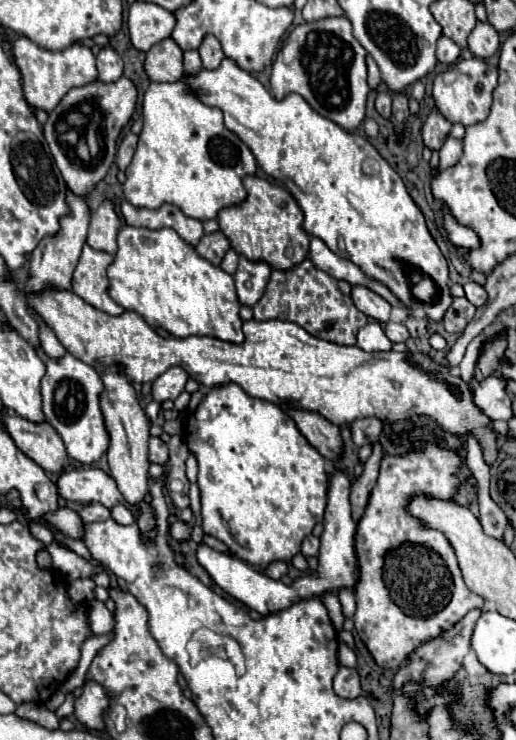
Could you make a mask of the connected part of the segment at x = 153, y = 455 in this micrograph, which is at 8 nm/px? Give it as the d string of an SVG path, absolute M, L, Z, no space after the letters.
M150 438L150 460L160 466L168 460L168 446L160 438Z

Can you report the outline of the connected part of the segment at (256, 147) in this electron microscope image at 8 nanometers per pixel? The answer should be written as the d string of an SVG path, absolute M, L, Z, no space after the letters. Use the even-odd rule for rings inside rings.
M224 58L220 68L202 70L196 76L188 76L192 92L200 96L200 100L208 106L216 106L224 112L224 124L228 130L236 132L244 144L256 156L258 166L276 180L284 182L284 186L292 192L296 202L304 212L302 228L320 238L334 254L350 258L356 266L360 266L370 278L380 280L388 286L410 310L424 310L428 320L440 322L448 306L452 304L448 292L448 266L446 260L432 240L424 216L420 208L412 202L406 192L402 178L390 168L390 164L378 154L378 150L362 136L342 130L332 120L320 116L316 110L300 94L288 94L284 100L276 100L268 94L268 90L248 72L238 68L230 58ZM430 278L436 292L432 302L422 302L412 294L412 288L422 280Z

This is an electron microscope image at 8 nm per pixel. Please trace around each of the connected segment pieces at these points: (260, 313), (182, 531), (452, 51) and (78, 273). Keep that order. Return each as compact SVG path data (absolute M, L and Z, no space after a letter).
M308 258L288 272L272 270L266 292L252 310L256 320L288 320L322 340L344 346L356 344L356 332L368 322L368 318L354 306L354 302L340 292L338 280L320 268L314 268L312 260Z
M170 518L170 522L172 522L172 536L174 536L176 540L186 540L186 538L190 538L190 528L188 528L188 524L184 524L184 522L178 520L178 518Z
M440 36L436 42L436 58L442 64L454 64L460 56L460 48L446 36Z
M88 244L82 250L80 262L74 270L74 278L72 278L72 290L88 304L92 304L94 308L112 314L112 316L120 316L124 312L124 308L120 304L116 304L110 294L108 294L108 286L110 280L106 276L106 268L114 262L114 258L108 252L102 250L94 250Z

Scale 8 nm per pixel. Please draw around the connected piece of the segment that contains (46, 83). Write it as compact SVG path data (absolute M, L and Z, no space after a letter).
M18 38L14 42L12 52L14 52L16 66L20 68L22 78L24 78L24 98L36 110L52 112L60 104L62 96L66 96L66 92L70 88L90 84L98 76L96 74L96 64L94 64L94 54L84 44L72 44L72 46L64 48L64 50L50 52L46 48L36 46L28 38Z

